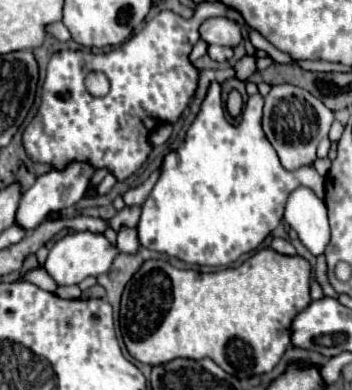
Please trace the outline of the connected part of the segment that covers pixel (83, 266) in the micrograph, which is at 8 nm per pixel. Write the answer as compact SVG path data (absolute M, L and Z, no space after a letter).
M75 232L75 234L67 234L65 238L61 238L59 242L53 244L43 268L55 280L57 286L71 286L71 284L79 284L87 276L99 276L99 274L107 272L111 268L113 258L117 256L117 252L119 250L113 248L107 242L107 238L101 236L101 234Z

